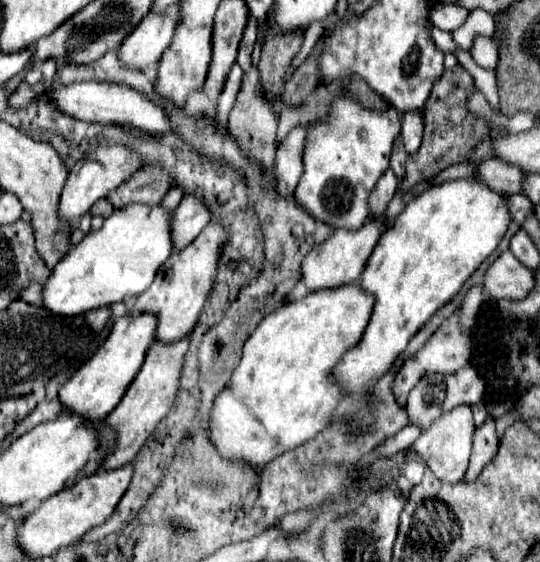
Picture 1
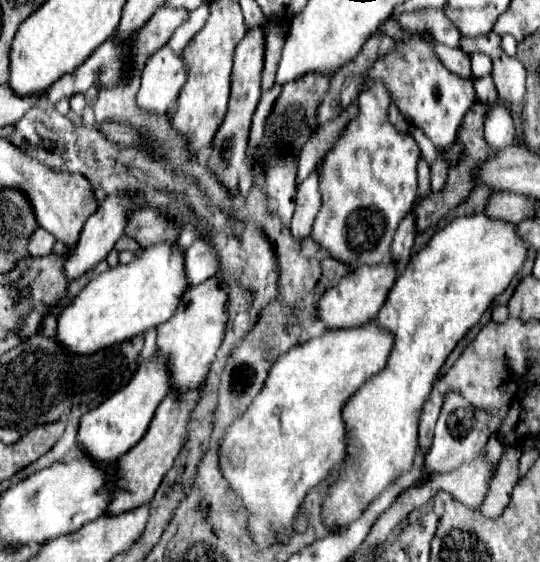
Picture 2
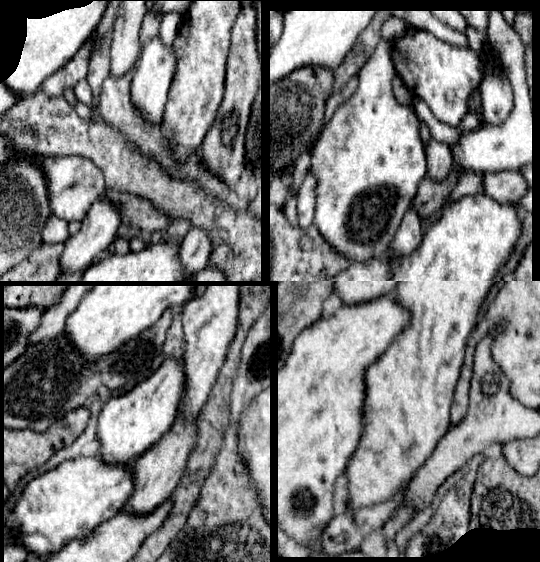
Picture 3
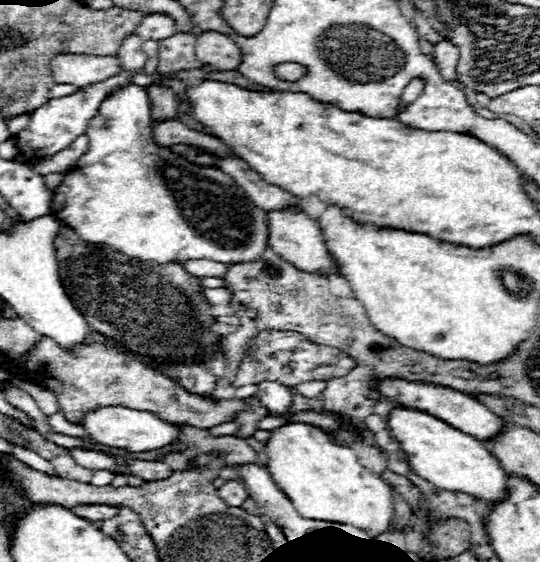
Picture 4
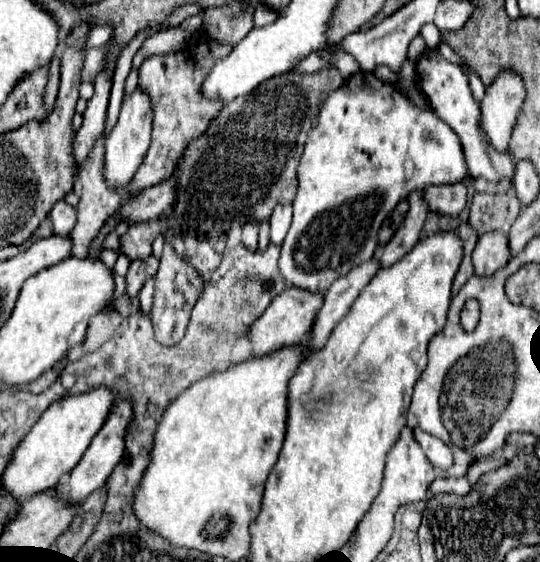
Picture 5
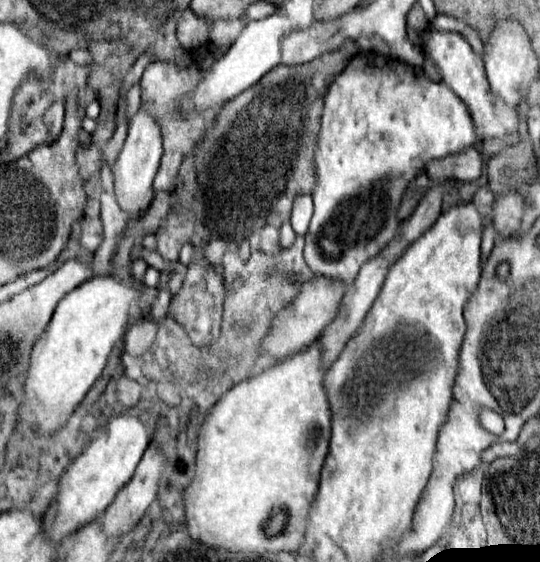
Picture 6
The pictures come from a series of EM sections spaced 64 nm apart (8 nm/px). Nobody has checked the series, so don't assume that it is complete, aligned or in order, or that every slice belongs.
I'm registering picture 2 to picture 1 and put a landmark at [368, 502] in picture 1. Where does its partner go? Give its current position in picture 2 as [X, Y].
[395, 534]

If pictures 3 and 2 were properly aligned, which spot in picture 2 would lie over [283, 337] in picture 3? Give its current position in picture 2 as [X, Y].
[254, 366]

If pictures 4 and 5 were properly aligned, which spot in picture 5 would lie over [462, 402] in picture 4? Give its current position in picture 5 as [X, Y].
[116, 456]

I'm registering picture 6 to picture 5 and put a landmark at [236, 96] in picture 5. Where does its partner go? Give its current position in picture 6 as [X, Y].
[241, 94]

